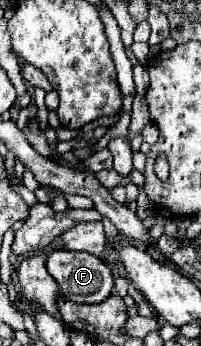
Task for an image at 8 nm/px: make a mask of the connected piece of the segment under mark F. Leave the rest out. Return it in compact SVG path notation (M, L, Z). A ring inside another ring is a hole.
M66 249L52 251L48 255L46 267L48 267L48 273L56 279L60 293L66 299L76 301L76 303L102 303L114 287L114 277L112 277L110 267L100 257L90 255L90 253L80 253L80 251L76 253L76 251L66 251Z

